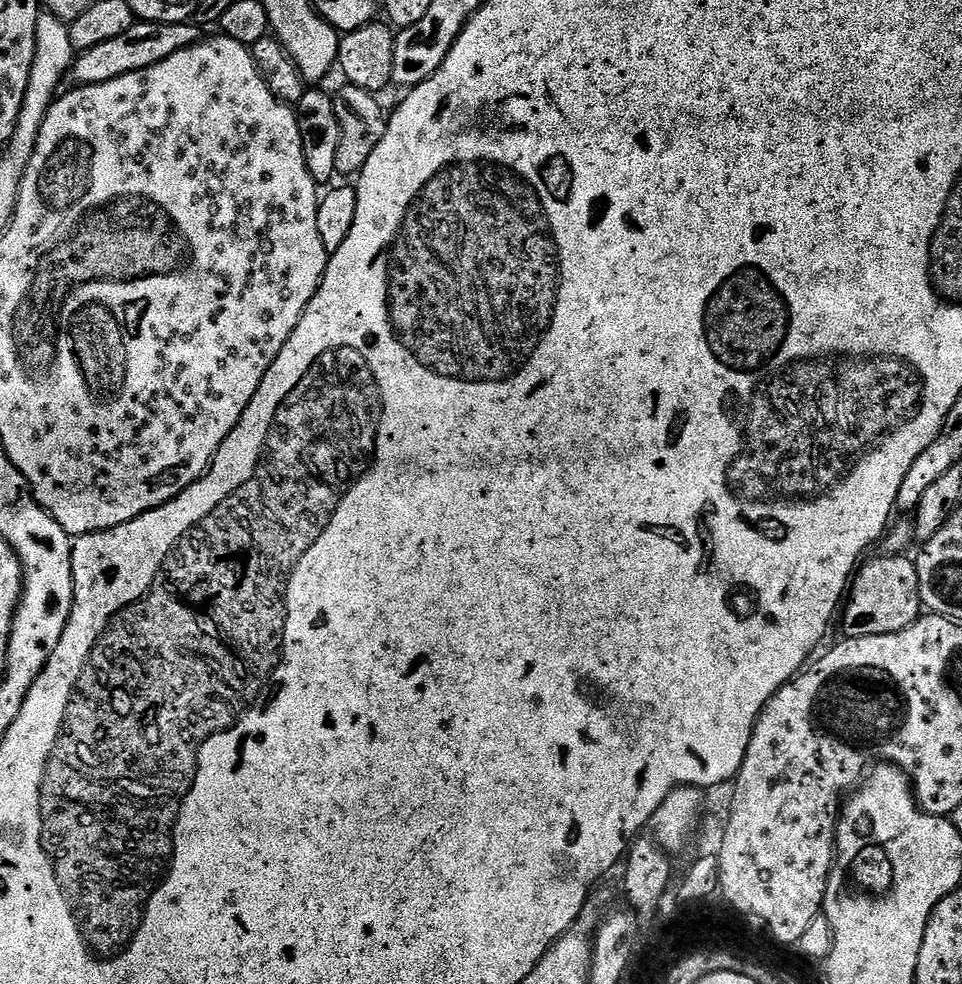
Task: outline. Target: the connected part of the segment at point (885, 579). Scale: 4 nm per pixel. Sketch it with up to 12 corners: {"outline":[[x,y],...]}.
{"outline":[[865,559],[842,608],[845,637],[922,615],[915,559]]}

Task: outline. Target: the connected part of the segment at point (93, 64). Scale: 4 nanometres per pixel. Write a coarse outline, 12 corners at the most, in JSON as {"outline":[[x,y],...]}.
{"outline":[[133,22],[79,53],[77,85],[146,70],[200,43],[201,29]]}

